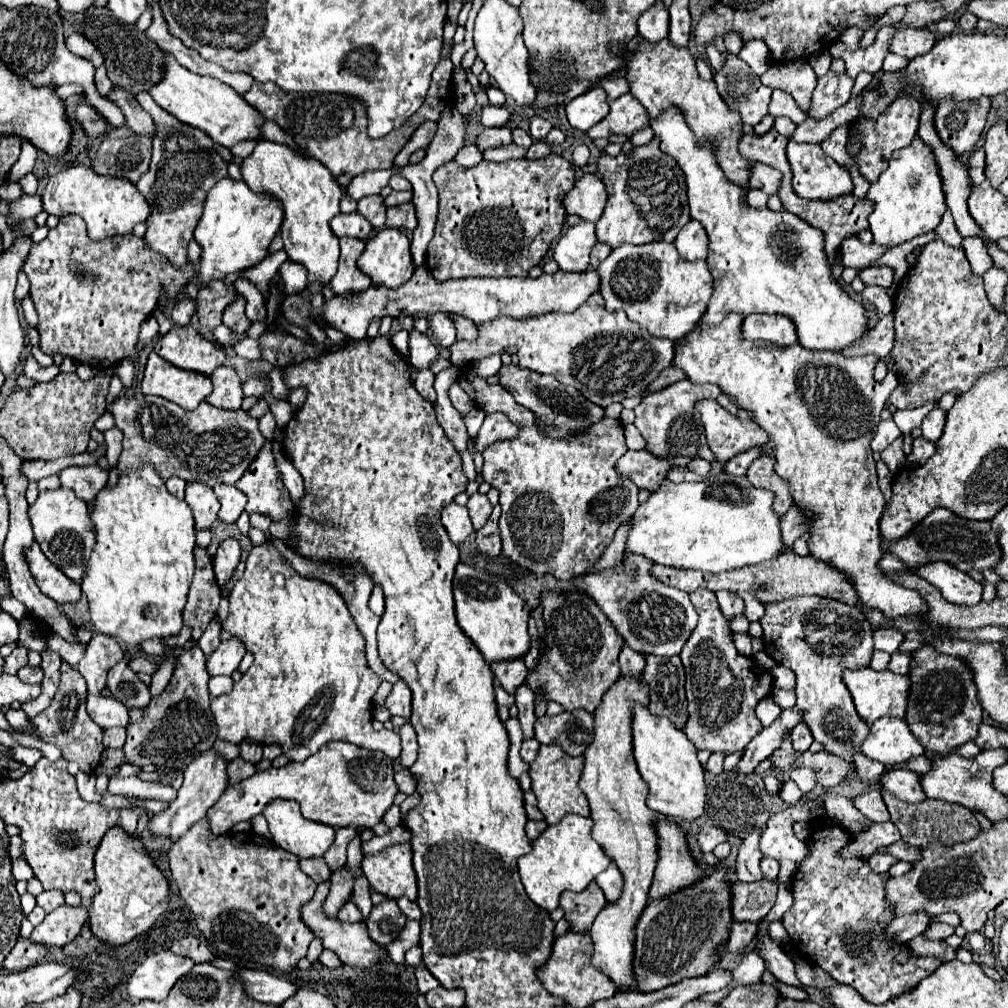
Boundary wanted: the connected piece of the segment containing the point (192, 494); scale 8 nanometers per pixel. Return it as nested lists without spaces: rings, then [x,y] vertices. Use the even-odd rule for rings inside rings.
[[[197,481],[195,483],[187,483],[187,487],[185,487],[185,501],[193,509],[195,529],[205,529],[205,527],[213,525],[213,521],[217,519],[219,501],[217,501],[217,497],[215,497],[211,487],[201,485]]]

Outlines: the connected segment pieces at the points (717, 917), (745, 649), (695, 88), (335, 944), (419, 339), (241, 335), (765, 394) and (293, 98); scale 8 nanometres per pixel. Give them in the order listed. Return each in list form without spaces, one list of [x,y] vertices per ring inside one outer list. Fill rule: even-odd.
[[[713,871],[697,885],[691,885],[673,897],[663,897],[661,901],[651,901],[645,911],[641,913],[637,927],[635,927],[635,955],[633,955],[633,973],[637,977],[637,991],[651,993],[673,983],[679,983],[689,977],[705,975],[719,959],[717,953],[725,945],[725,937],[729,933],[731,919],[731,901],[729,901],[729,883],[725,879],[725,871]]]
[[[733,633],[733,641],[738,652],[744,656],[752,655],[752,640],[745,633]]]
[[[669,39],[657,45],[649,45],[647,41],[641,41],[635,55],[627,53],[627,81],[631,87],[629,93],[645,107],[649,121],[657,119],[669,107],[681,111],[685,123],[689,125],[689,129],[697,139],[697,145],[711,149],[727,181],[739,185],[743,193],[749,191],[749,177],[755,161],[741,157],[737,149],[739,139],[743,135],[741,117],[737,113],[731,113],[731,109],[717,93],[717,85],[713,85],[713,81],[703,81],[699,77],[695,69],[695,59],[687,49],[677,49],[669,45]]]
[[[329,883],[319,885],[317,891],[315,891],[315,895],[313,895],[313,899],[309,903],[305,903],[305,907],[301,909],[301,921],[313,931],[313,935],[317,939],[321,939],[323,949],[335,951],[337,957],[343,963],[355,965],[355,967],[361,967],[361,969],[371,969],[377,963],[385,961],[387,959],[385,947],[377,945],[373,939],[369,939],[369,933],[365,929],[365,923],[343,923],[337,917],[329,917],[329,915],[323,913],[323,901],[325,901],[325,895],[323,893],[329,893]]]
[[[401,317],[401,321],[399,321],[399,323],[403,325],[403,329],[407,329],[407,331],[409,331],[411,365],[413,365],[415,369],[427,369],[427,367],[429,367],[429,363],[431,363],[433,359],[437,359],[437,357],[439,357],[435,343],[433,343],[427,335],[417,333],[417,331],[413,329],[413,317]]]
[[[237,297],[237,301],[233,301],[233,305],[229,305],[229,309],[225,309],[223,323],[233,333],[229,345],[235,345],[241,339],[245,339],[245,333],[251,327],[251,321],[245,317],[245,299],[243,297]]]
[[[729,313],[719,325],[701,325],[699,329],[691,331],[683,337],[681,345],[675,345],[673,367],[683,369],[687,381],[691,383],[717,385],[721,393],[725,393],[739,409],[751,411],[753,421],[769,433],[777,459],[775,473],[789,483],[793,503],[807,515],[809,521],[809,555],[833,565],[849,579],[857,593],[857,605],[881,611],[887,621],[901,617],[923,619],[929,609],[921,595],[915,589],[897,585],[879,567],[879,559],[883,557],[879,519],[885,507],[885,497],[879,491],[869,443],[875,437],[879,413],[885,407],[887,397],[899,385],[897,375],[889,371],[887,377],[877,383],[873,379],[873,369],[879,357],[873,353],[861,357],[845,357],[835,351],[809,351],[797,343],[779,349],[765,349],[757,341],[743,339],[741,325],[743,317]]]
[[[441,57],[439,65],[433,71],[433,81],[427,93],[423,107],[405,121],[405,125],[393,129],[393,133],[381,139],[367,137],[367,117],[365,117],[365,103],[337,93],[315,93],[315,95],[301,95],[301,93],[285,93],[273,83],[253,83],[251,89],[243,95],[243,99],[255,107],[265,119],[275,121],[287,135],[295,139],[295,143],[309,151],[315,159],[319,159],[337,179],[341,187],[347,187],[349,181],[365,171],[375,169],[391,169],[395,155],[405,147],[411,139],[415,129],[425,121],[439,121],[441,111],[453,105],[455,91],[453,91],[453,63],[449,57]]]

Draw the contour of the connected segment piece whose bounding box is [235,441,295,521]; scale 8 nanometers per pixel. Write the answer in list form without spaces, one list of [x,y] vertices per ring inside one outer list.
[[[265,441],[249,469],[235,483],[247,495],[247,513],[263,513],[275,521],[293,519],[293,503],[277,471],[271,441]]]

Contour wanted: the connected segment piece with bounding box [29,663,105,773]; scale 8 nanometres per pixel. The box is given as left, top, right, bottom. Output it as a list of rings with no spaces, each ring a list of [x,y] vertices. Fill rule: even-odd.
[[[63,663],[61,665],[61,683],[53,697],[53,703],[49,705],[49,709],[45,709],[43,713],[39,713],[37,717],[33,717],[29,721],[33,725],[35,737],[39,737],[45,743],[53,743],[61,751],[63,759],[75,761],[83,773],[93,773],[99,765],[99,759],[101,759],[101,753],[105,751],[105,747],[101,743],[103,731],[99,729],[99,725],[93,723],[93,719],[85,711],[85,693],[87,693],[87,685],[85,685],[85,679],[81,677],[81,673],[77,669],[73,669],[71,665]]]

